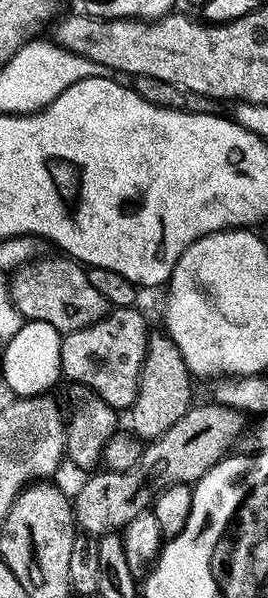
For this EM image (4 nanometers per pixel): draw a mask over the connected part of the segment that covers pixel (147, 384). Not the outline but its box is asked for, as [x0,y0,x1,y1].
[129,331,192,441]

